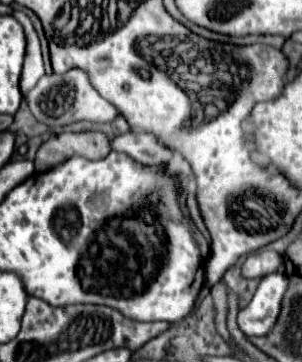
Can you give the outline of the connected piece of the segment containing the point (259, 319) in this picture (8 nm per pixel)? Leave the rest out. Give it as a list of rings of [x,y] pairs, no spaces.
[[[270,273],[260,279],[254,299],[238,311],[238,327],[246,335],[264,335],[276,323],[282,295],[286,293],[286,275]]]

